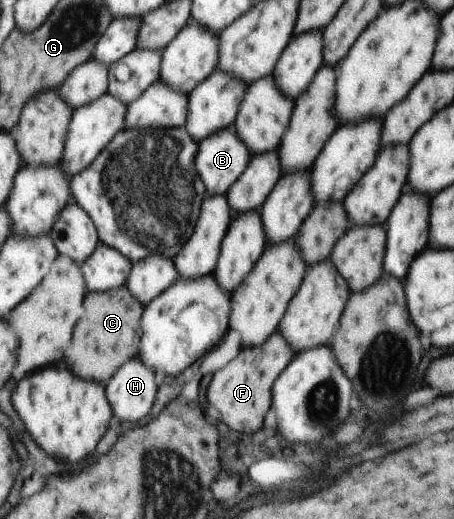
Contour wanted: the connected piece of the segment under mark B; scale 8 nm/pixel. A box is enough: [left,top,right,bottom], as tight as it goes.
[197,126,250,195]

